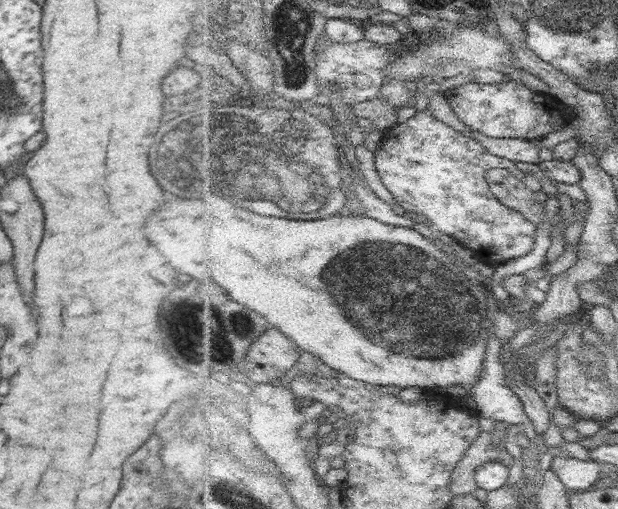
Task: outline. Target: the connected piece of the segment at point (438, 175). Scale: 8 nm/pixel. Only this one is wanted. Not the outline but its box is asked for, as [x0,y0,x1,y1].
[375,109,537,263]

